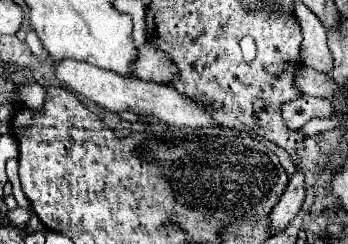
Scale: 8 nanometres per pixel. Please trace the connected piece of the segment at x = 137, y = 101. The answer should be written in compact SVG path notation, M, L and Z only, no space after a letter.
M75 60L55 64L55 76L71 92L77 92L77 94L85 96L85 98L93 100L95 104L99 104L99 106L103 106L105 110L111 110L111 112L127 110L127 112L135 112L135 114L141 114L141 116L155 116L155 118L163 120L165 124L177 126L177 128L197 130L197 128L217 128L219 126L213 120L211 112L201 102L179 94L171 86L159 86L159 84L153 84L153 82L143 82L135 76L119 76L117 72L101 70L97 66L91 66L91 64L85 64L85 62L75 62Z

